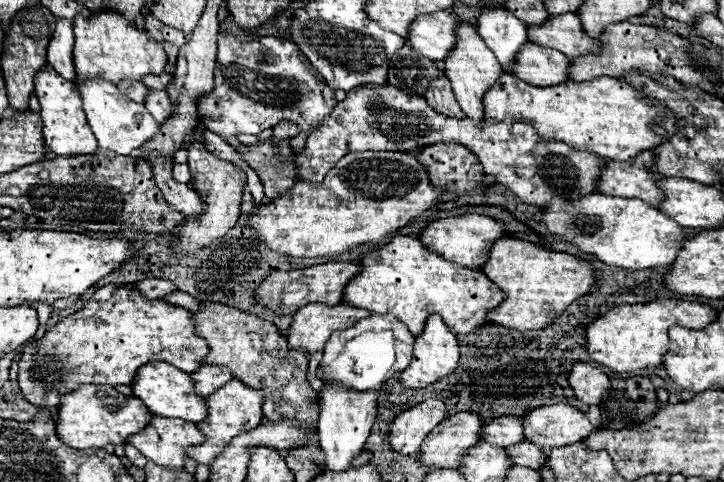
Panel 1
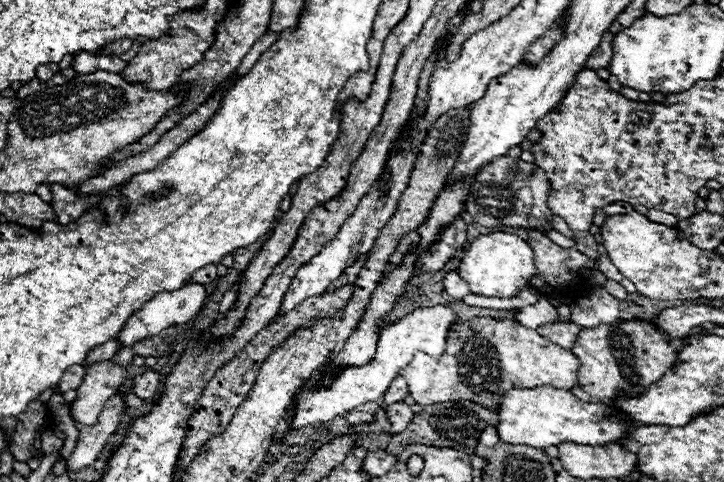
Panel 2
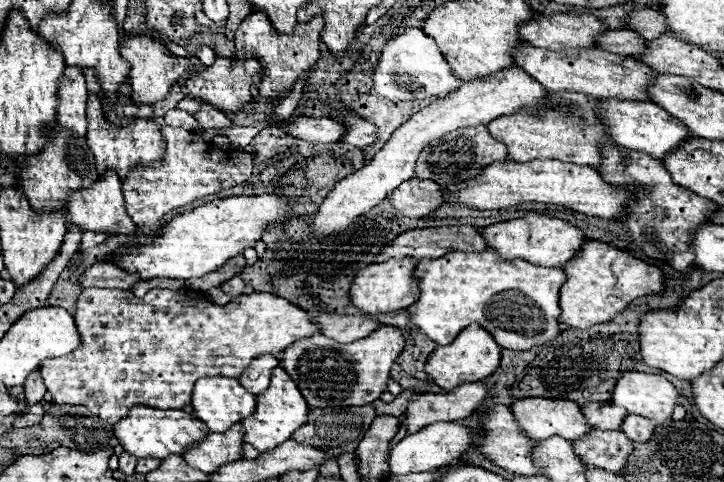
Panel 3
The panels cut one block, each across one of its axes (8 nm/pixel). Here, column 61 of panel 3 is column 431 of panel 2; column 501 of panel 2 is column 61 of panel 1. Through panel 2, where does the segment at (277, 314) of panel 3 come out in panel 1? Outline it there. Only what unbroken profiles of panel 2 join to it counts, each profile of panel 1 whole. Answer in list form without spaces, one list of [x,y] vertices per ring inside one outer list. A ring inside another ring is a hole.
[[[108,284],[94,292],[86,306],[50,328],[40,340],[26,344],[20,356],[18,384],[30,404],[58,406],[60,398],[82,384],[106,384],[106,386],[132,386],[140,366],[150,362],[170,362],[184,372],[196,372],[208,354],[208,344],[202,336],[196,336],[194,314],[186,308],[172,306],[164,300],[144,298],[134,284]]]

